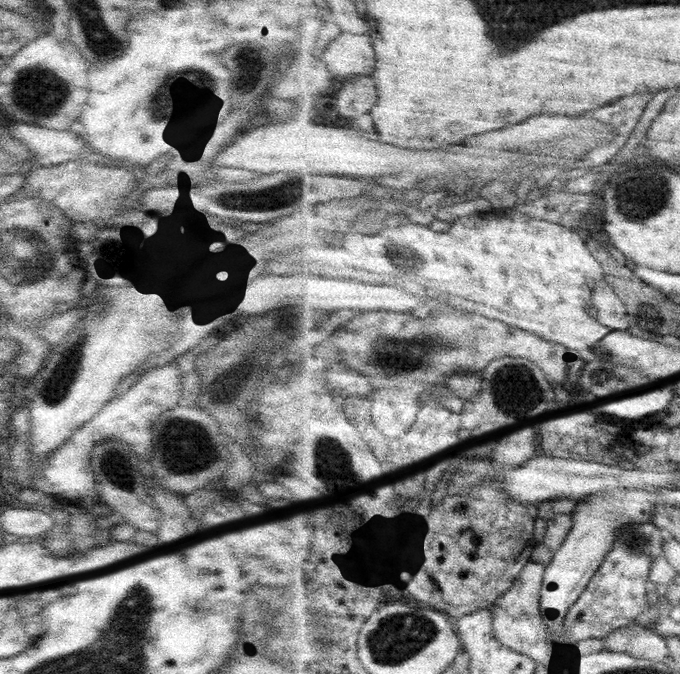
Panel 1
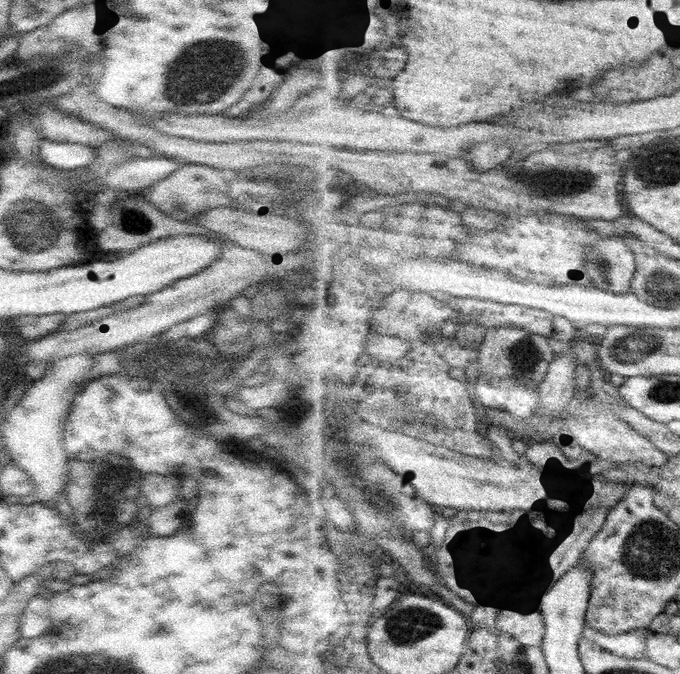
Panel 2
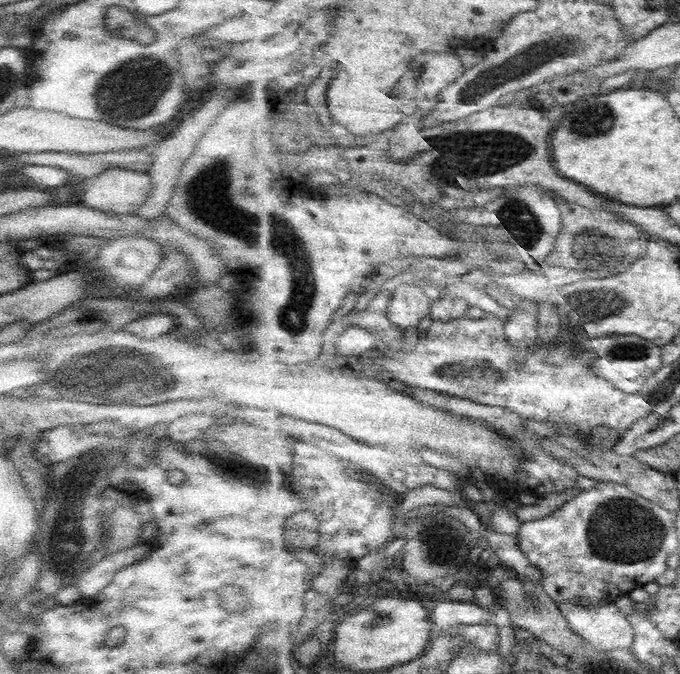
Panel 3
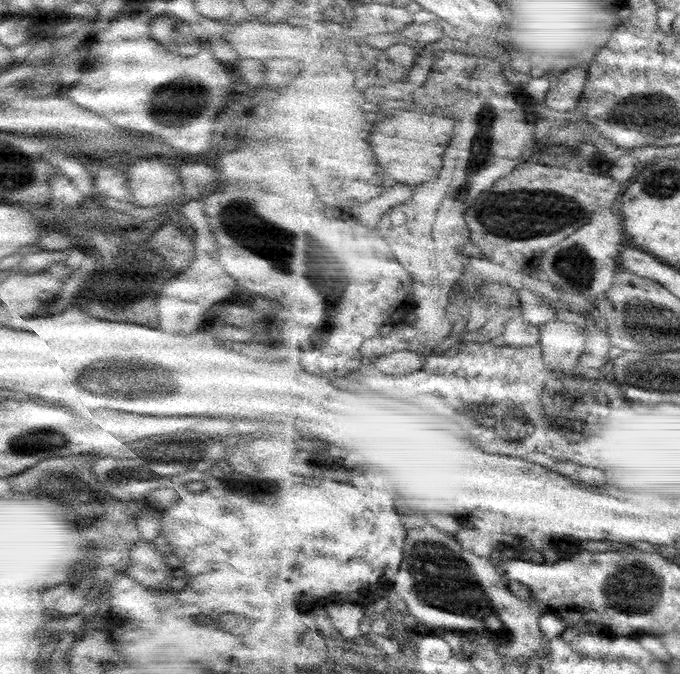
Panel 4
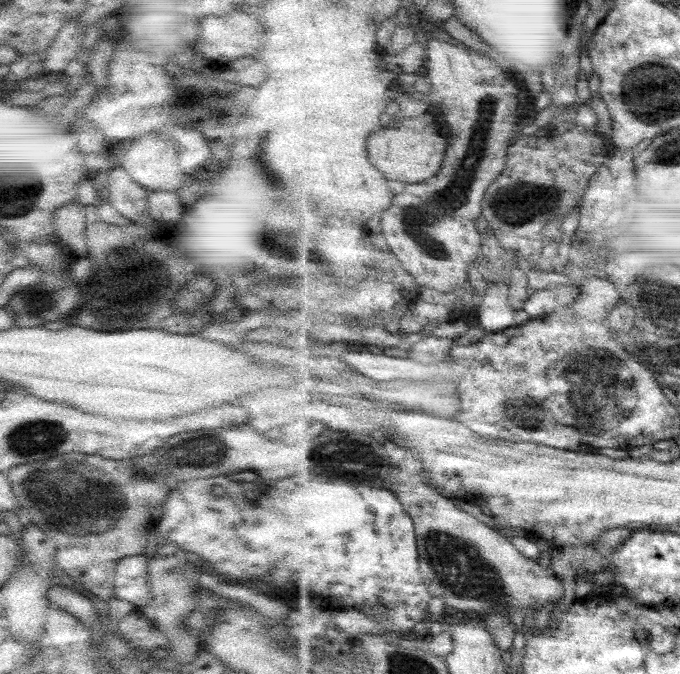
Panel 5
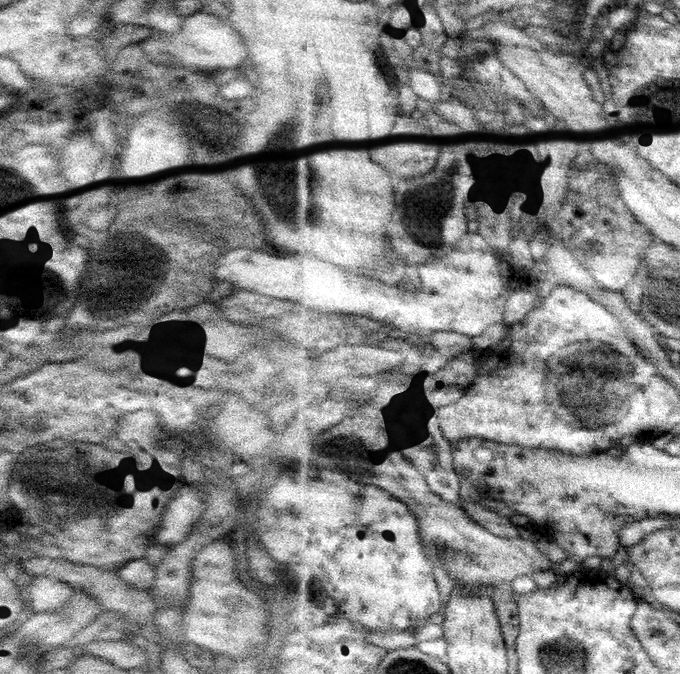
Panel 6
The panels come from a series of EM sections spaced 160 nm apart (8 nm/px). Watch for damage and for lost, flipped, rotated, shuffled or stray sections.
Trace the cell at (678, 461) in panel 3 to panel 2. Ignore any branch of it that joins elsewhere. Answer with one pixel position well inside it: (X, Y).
(679, 468)

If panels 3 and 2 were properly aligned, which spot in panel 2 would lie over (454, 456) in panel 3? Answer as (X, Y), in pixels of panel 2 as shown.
(496, 467)

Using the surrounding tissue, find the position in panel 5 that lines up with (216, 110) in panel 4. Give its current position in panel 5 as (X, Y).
(213, 111)

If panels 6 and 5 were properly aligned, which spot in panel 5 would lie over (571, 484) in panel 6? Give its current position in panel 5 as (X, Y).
(572, 490)

